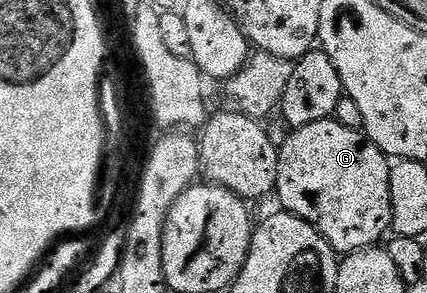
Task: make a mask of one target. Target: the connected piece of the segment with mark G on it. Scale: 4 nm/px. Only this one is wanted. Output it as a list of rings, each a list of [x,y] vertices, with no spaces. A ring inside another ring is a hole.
[[[334,117],[317,120],[313,124],[305,124],[304,126],[292,129],[290,133],[291,135],[289,135],[284,142],[281,142],[279,146],[279,163],[277,164],[275,188],[277,191],[277,199],[279,198],[280,204],[283,205],[280,207],[288,214],[296,214],[299,218],[303,218],[335,249],[335,253],[340,256],[356,254],[358,250],[366,250],[374,247],[376,244],[382,243],[384,241],[383,233],[388,233],[388,231],[391,230],[391,192],[389,190],[389,180],[391,179],[392,163],[389,161],[387,155],[382,154],[380,150],[371,143],[370,138],[353,128],[345,128],[345,124],[336,122]]]

